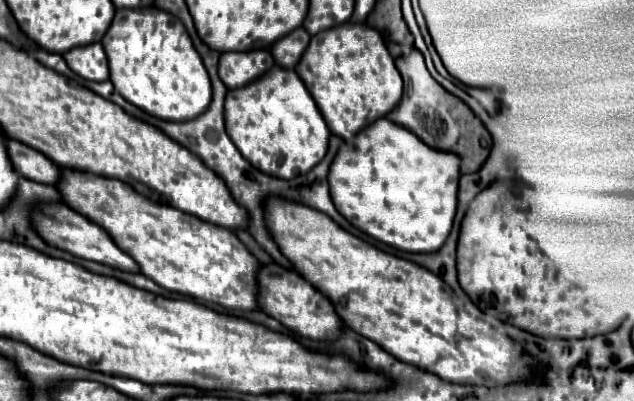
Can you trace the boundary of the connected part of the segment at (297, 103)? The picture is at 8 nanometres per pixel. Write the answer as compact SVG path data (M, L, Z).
M272 66L272 70L264 72L248 86L228 90L224 120L228 136L240 154L258 170L276 174L278 178L306 174L328 150L330 130L316 108L316 102L312 102L300 76L294 70L284 70L282 66Z

